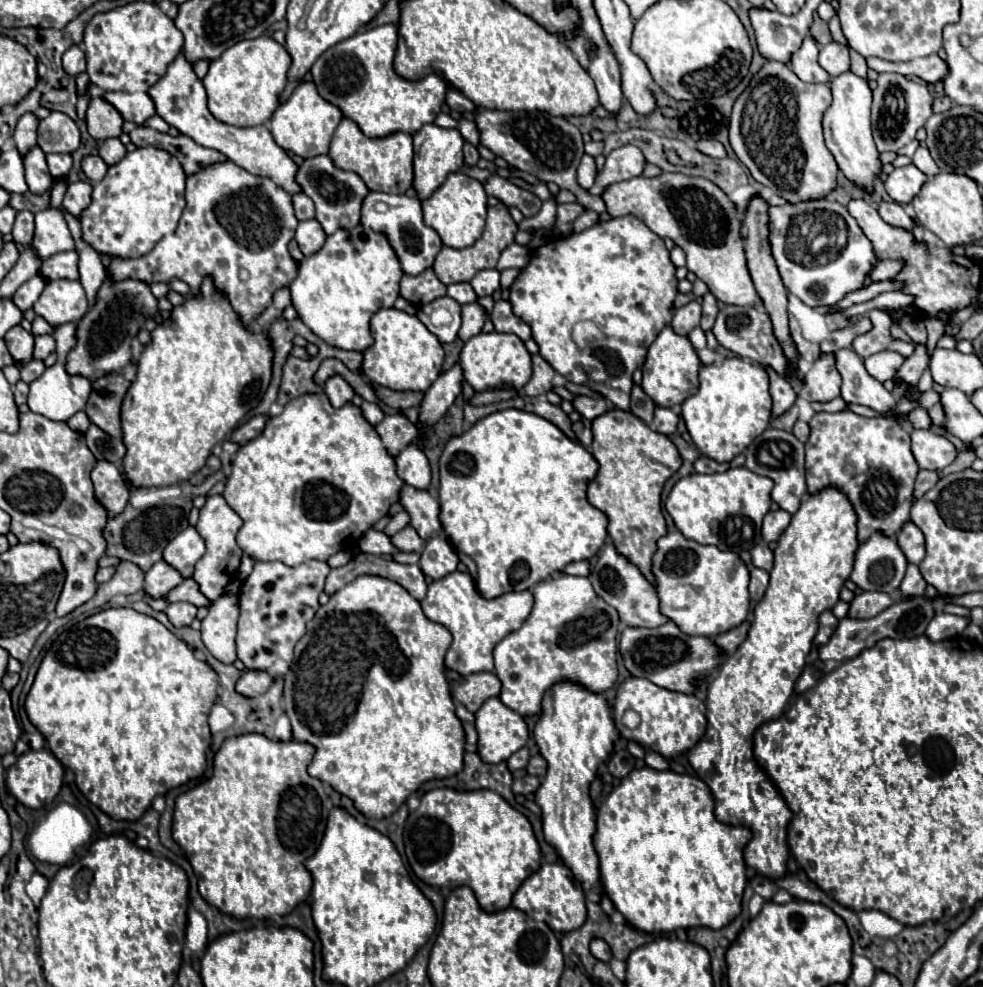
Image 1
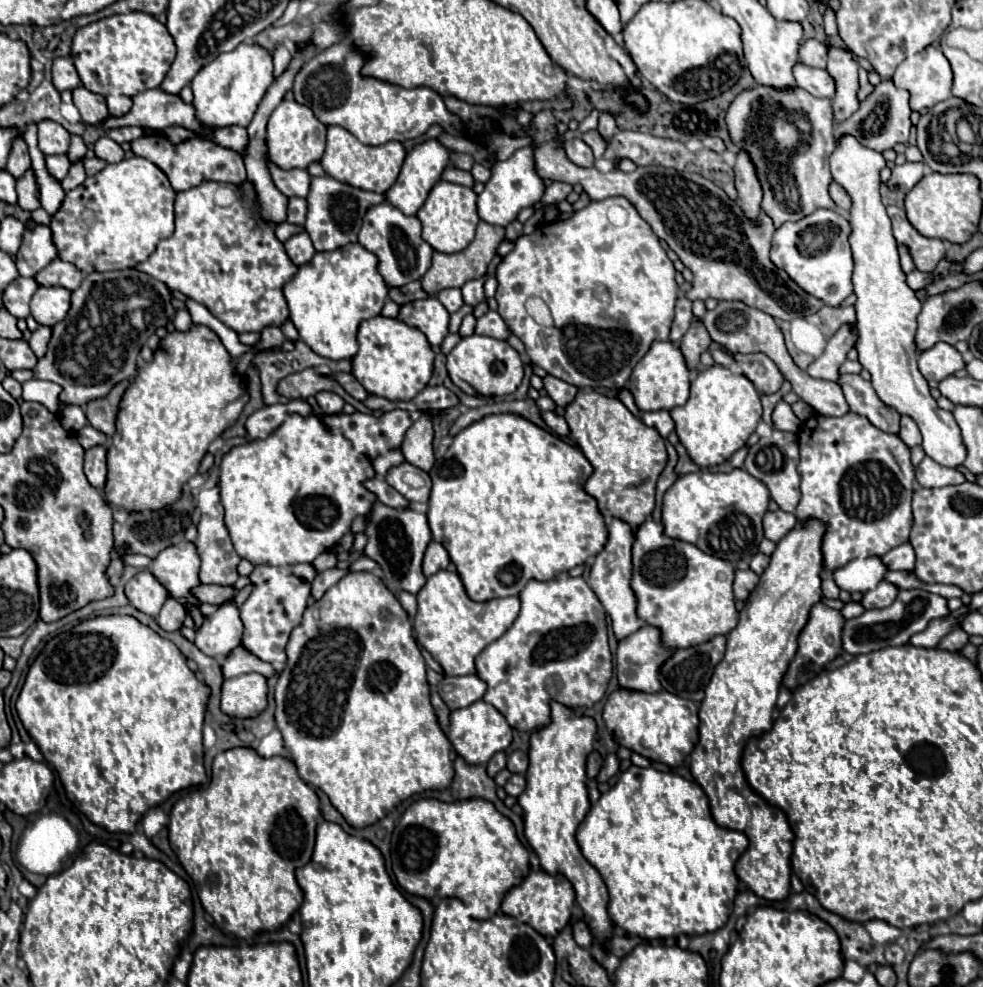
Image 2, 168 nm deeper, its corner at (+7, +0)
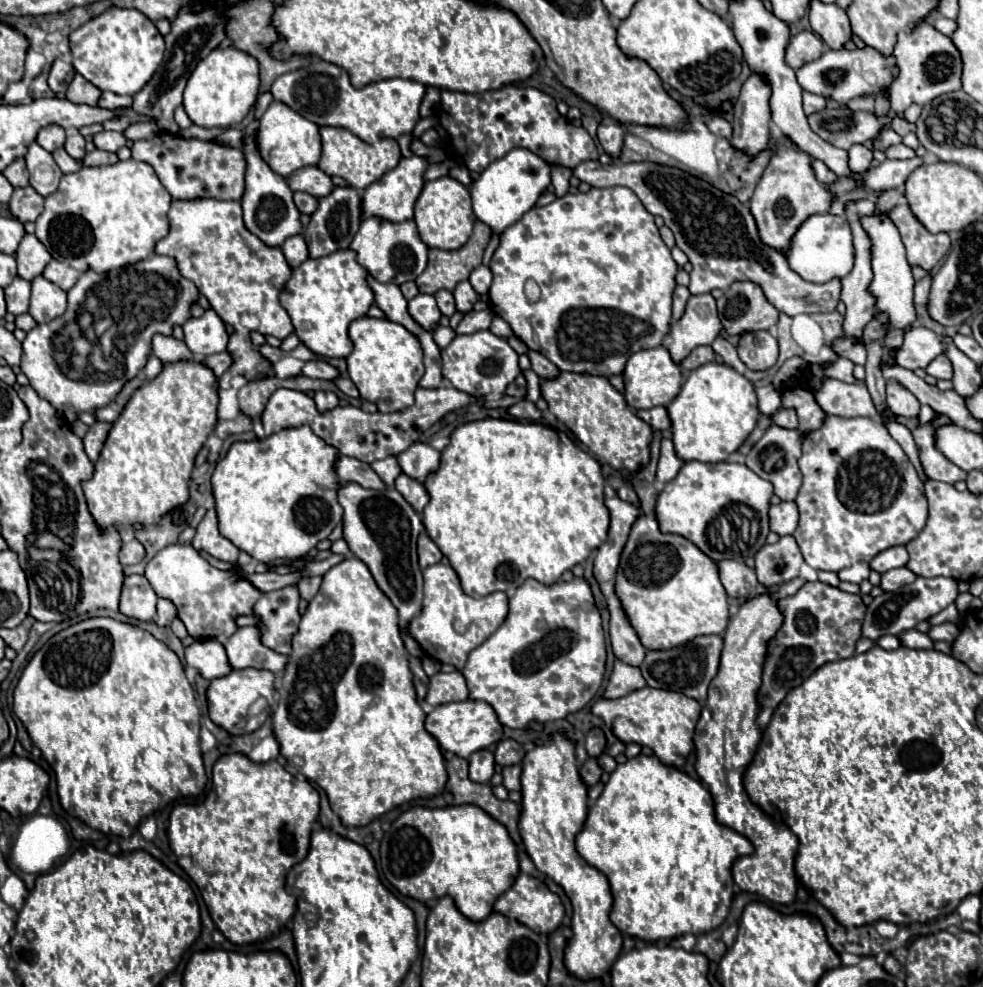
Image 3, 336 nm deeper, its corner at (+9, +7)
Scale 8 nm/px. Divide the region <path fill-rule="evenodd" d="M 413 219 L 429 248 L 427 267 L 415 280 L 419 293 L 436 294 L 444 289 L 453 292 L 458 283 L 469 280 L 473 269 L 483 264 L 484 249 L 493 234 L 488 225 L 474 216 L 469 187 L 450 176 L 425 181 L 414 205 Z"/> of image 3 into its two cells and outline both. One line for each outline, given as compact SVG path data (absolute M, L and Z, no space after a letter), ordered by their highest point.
M450 176L425 181L414 205L413 219L416 221L420 238L428 248L451 251L464 246L472 236L473 226L477 221L472 209L469 187Z
M477 220L473 226L472 236L468 238L468 241L464 246L451 251L429 248L427 267L415 280L419 293L436 294L437 291L444 289L453 292L458 283L469 280L473 269L476 269L476 267L483 264L482 258L485 251L484 249L486 249L488 242L490 242L492 234L493 231L488 225L483 223L483 221Z

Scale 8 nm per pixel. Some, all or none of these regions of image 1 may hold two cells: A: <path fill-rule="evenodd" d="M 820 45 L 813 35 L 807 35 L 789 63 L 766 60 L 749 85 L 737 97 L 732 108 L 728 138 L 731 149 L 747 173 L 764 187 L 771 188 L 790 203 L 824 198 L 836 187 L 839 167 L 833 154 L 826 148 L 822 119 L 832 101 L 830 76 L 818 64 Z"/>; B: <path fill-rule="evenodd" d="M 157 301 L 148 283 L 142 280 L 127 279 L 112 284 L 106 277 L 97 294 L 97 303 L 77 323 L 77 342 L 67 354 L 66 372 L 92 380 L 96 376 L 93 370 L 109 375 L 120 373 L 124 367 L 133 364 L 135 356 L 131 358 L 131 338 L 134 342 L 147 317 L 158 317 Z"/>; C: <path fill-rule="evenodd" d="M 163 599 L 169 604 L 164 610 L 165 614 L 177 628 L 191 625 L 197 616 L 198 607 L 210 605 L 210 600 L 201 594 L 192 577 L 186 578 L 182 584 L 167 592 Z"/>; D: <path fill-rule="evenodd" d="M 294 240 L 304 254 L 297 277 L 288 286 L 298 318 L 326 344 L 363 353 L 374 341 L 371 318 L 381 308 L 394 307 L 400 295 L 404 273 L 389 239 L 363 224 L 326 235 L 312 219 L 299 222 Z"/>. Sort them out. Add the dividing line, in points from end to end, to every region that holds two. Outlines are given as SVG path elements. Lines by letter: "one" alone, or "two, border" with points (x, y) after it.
A: two, border (788, 63), (790, 69), (802, 81), (829, 83)
B: one
C: two, border (169, 604), (181, 600), (193, 603), (197, 607)
D: two, border (327, 235), (322, 245), (316, 251), (304, 257)

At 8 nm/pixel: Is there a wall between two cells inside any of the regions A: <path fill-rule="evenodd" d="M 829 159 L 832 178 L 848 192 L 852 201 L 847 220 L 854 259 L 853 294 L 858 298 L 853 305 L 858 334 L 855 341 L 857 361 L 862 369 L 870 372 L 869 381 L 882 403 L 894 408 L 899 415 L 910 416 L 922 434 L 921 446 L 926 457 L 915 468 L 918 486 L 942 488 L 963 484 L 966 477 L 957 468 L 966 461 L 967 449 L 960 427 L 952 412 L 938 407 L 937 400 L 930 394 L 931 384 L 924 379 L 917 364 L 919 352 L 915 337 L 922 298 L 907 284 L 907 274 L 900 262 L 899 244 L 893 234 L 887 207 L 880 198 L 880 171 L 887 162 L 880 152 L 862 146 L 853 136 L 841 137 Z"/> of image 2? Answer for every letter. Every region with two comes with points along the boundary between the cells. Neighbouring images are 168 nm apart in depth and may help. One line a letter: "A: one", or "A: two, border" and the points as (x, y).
A: two, border (926, 456), (931, 457), (942, 465), (956, 469)

